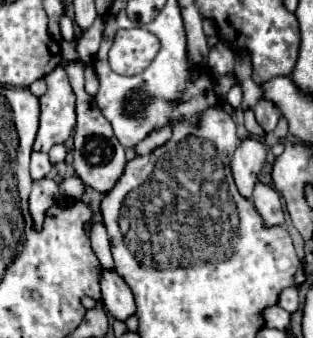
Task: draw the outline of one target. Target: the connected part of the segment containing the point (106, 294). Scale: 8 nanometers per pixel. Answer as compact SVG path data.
M103 270L101 292L103 292L101 300L111 318L125 322L129 316L133 316L137 312L133 292L129 290L129 286L123 282L123 278L117 272Z

